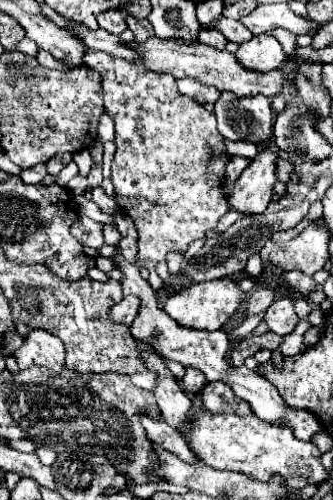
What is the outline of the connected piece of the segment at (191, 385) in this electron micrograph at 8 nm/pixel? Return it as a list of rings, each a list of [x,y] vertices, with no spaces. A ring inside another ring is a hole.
[[[186,367],[186,375],[182,377],[182,385],[184,385],[186,391],[198,393],[198,391],[202,391],[202,387],[206,385],[206,377],[202,375],[202,371],[192,369],[192,367]]]

